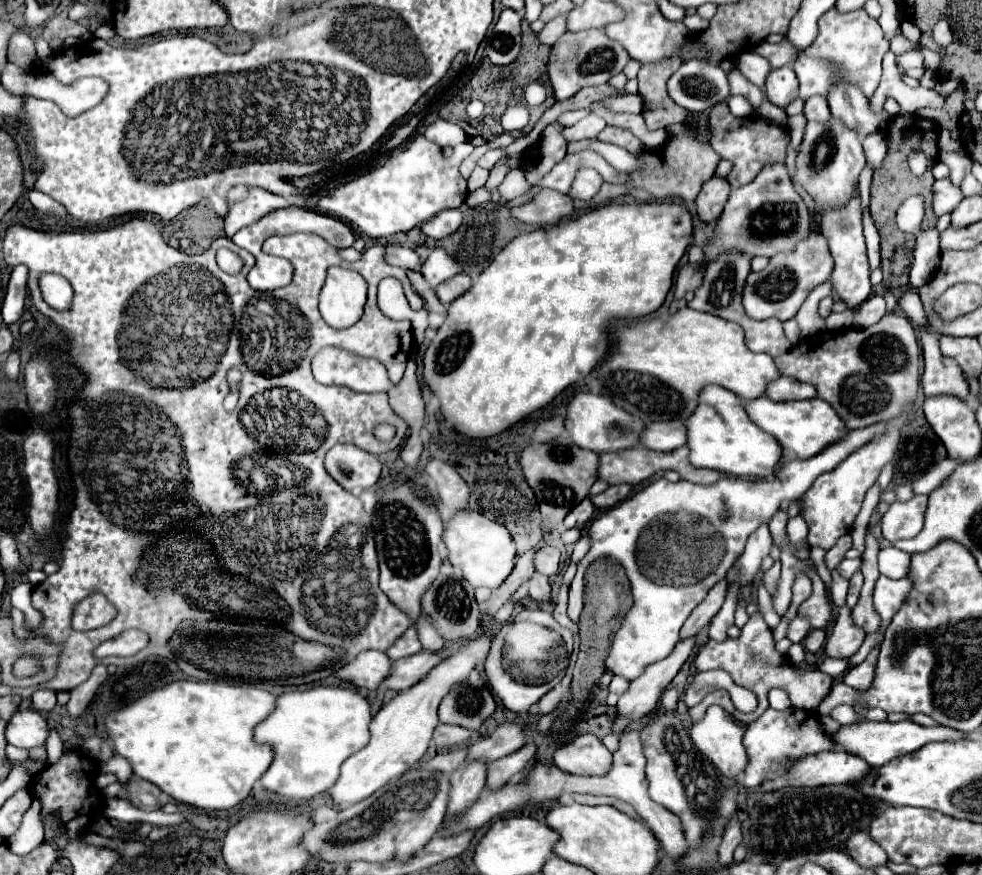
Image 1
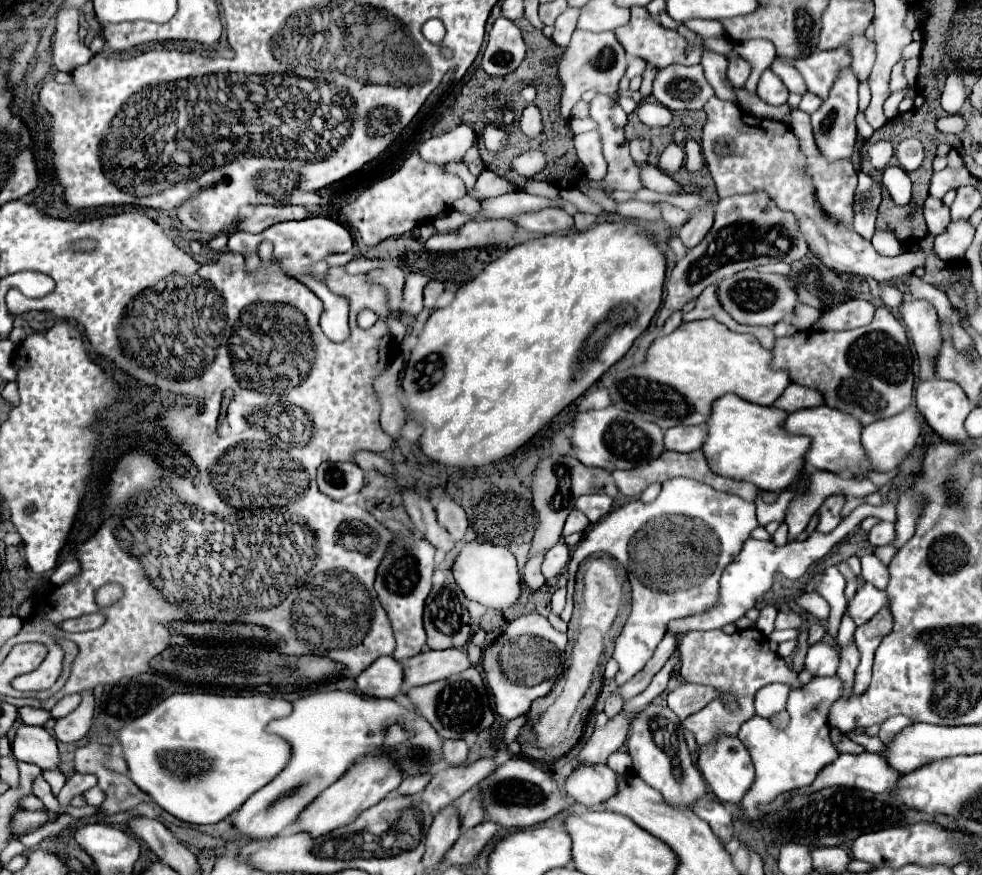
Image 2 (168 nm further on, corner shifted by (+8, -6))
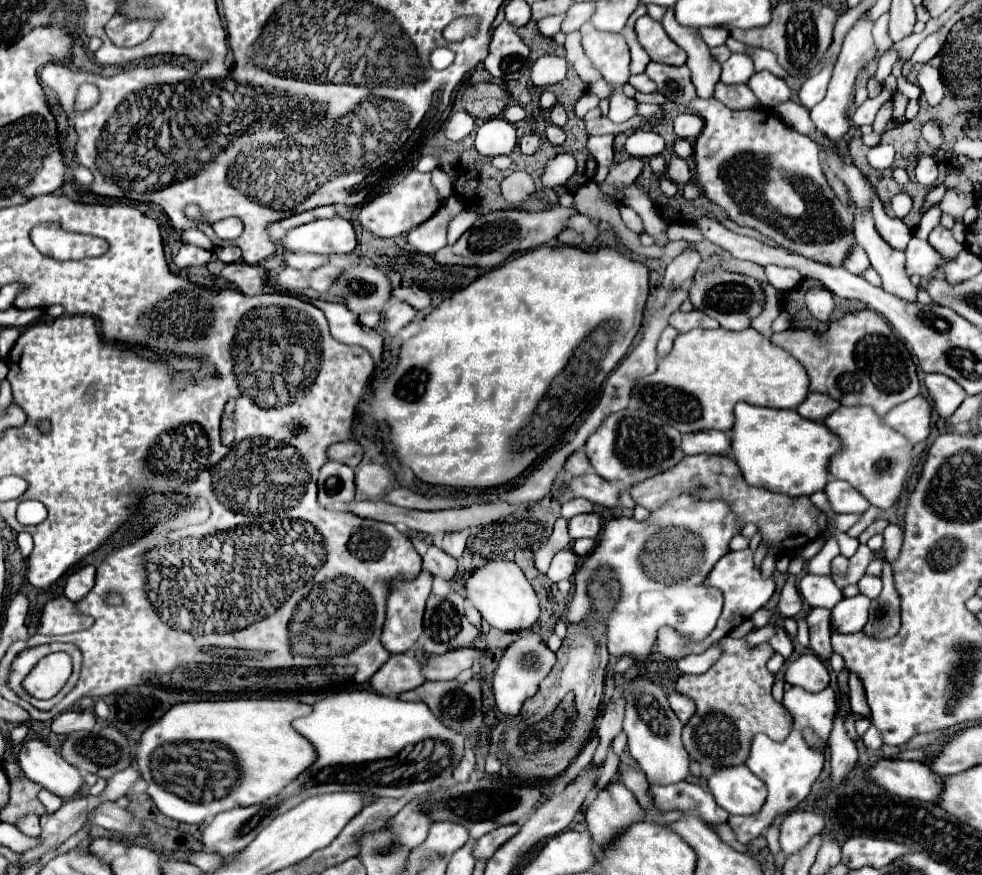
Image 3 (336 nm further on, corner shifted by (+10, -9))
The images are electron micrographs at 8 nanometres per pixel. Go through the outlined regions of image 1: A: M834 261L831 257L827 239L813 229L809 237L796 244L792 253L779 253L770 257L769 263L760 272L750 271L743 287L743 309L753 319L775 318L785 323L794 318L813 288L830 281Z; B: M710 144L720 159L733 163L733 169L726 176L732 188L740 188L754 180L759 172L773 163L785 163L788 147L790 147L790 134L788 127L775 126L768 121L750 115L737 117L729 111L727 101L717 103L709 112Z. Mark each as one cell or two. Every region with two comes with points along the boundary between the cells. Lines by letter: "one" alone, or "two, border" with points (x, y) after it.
A: one
B: one

